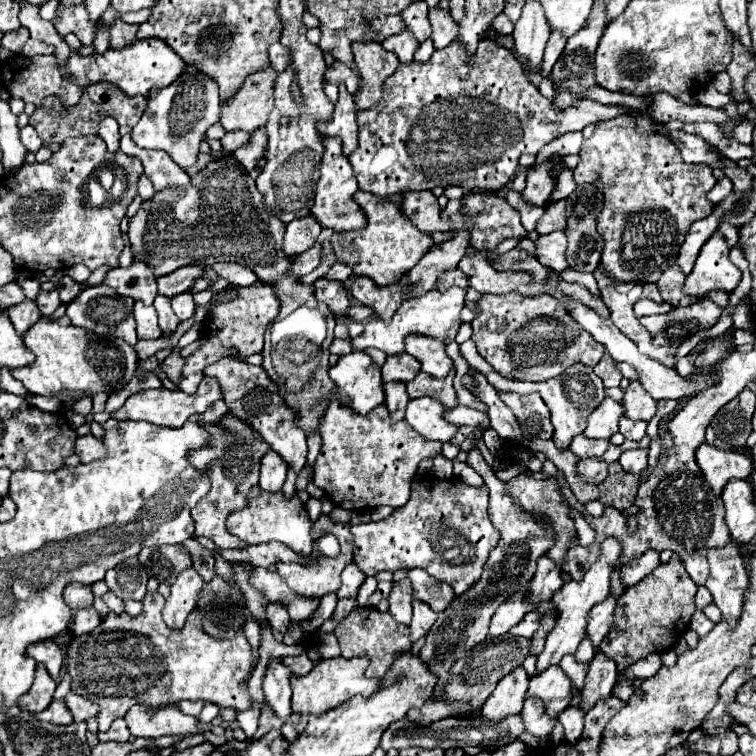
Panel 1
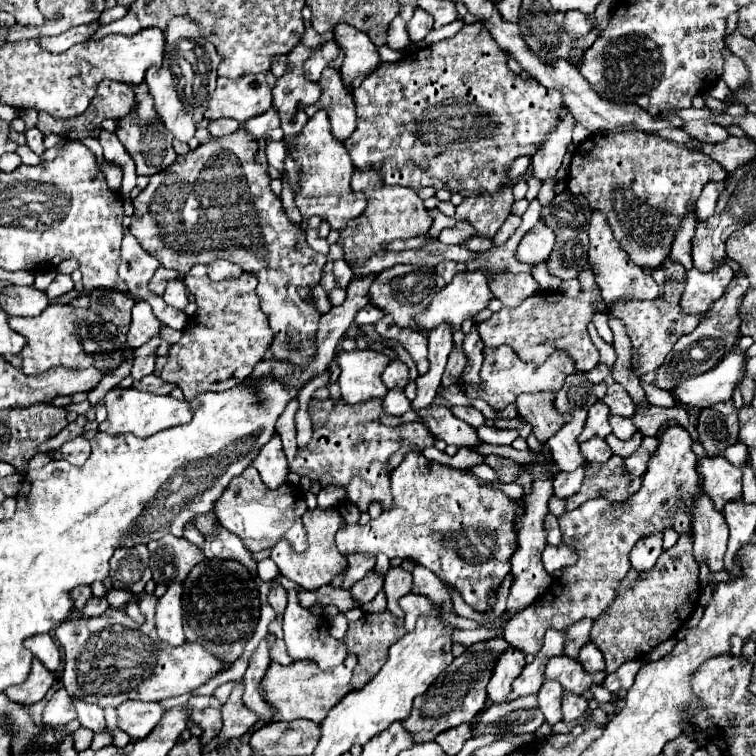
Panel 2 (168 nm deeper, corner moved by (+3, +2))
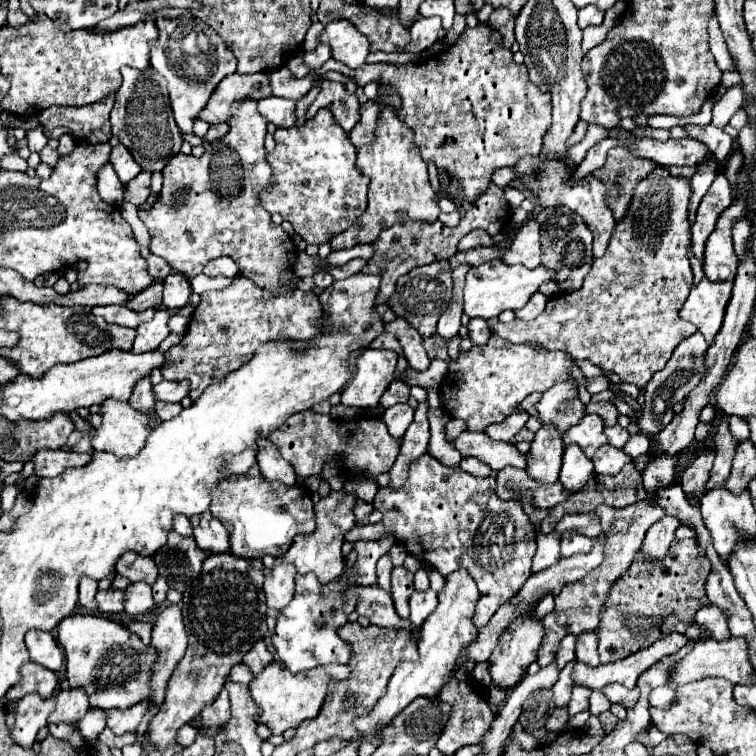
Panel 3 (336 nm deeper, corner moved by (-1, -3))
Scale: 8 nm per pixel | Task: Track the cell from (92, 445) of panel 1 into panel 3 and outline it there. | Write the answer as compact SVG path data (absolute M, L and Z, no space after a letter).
M46 449L34 455L34 463L36 463L34 473L40 477L52 477L52 475L60 475L66 467L82 467L90 463L90 459L92 459L90 453L76 453L76 451L66 451L66 449L56 449L56 451Z

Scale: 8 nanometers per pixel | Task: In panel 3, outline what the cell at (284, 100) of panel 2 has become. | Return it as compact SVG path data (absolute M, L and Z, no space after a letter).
M308 91L306 95L302 95L296 101L296 127L302 127L306 123L306 109L312 105L316 95L318 95L318 91Z

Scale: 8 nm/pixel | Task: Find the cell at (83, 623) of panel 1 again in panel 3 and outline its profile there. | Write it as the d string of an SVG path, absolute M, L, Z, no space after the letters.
M98 591L96 593L96 601L98 601L98 611L102 615L110 615L110 613L120 613L122 607L122 591Z

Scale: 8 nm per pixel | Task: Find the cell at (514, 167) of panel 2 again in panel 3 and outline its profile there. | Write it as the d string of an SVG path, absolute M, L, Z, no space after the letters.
M498 169L498 171L494 171L492 183L496 183L498 187L508 187L514 181L516 181L516 173L512 169Z

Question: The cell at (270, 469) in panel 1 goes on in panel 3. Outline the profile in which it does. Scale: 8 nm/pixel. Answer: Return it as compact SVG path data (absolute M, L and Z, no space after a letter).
M262 439L262 451L258 451L258 467L266 481L280 481L286 485L296 483L296 473L280 455L278 447L270 439Z

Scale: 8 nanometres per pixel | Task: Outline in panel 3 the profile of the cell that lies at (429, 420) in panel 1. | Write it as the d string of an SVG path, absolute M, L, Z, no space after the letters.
M462 431L452 445L460 451L462 457L476 457L478 461L486 463L490 469L500 471L508 465L526 467L526 455L520 455L520 451L504 441L494 441L486 437L484 433L474 433L474 431Z

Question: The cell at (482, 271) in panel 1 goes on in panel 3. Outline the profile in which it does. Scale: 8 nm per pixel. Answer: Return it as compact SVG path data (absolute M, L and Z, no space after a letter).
M536 291L536 293L528 299L528 303L526 303L522 309L516 309L514 313L516 313L518 319L526 319L526 321L530 321L530 319L538 317L538 315L544 311L546 301L548 301L546 295L542 295L540 291Z

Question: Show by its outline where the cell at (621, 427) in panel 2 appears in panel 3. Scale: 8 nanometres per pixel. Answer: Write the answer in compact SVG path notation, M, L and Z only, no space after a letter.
M612 425L612 427L606 427L606 437L608 437L608 443L614 445L614 447L624 447L626 441L630 439L630 433L626 429L622 429L620 425Z

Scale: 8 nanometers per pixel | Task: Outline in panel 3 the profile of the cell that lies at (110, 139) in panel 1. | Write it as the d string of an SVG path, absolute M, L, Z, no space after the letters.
M124 145L112 147L110 163L112 163L112 167L114 167L114 171L118 173L118 179L120 179L122 183L128 183L130 179L134 179L134 177L142 171L140 165L132 159L130 151L128 151Z

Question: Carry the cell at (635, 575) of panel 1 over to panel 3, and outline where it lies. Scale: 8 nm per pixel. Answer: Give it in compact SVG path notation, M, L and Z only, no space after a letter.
M664 517L664 519L660 519L658 523L654 523L654 525L648 529L646 539L644 539L640 551L642 551L644 555L648 555L650 559L654 559L654 561L664 559L666 553L668 553L670 543L672 543L672 539L674 539L674 529L676 529L676 527L680 527L680 525L678 525L678 519L674 519L674 517Z

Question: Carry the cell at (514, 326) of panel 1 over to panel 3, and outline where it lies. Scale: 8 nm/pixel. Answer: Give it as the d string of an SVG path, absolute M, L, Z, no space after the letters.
M658 167L654 175L642 179L642 183L638 183L638 187L634 189L630 215L626 215L622 223L616 223L606 255L602 259L594 259L584 285L574 293L562 295L560 305L540 313L536 319L514 319L510 323L496 323L492 327L492 333L510 343L532 343L540 351L566 351L574 359L588 359L604 371L616 373L624 383L644 387L654 371L660 371L666 359L670 359L670 351L674 351L674 347L682 339L698 331L692 323L678 317L678 311L692 287L692 269L686 253L690 243L688 199L690 183L686 183L684 179L670 179L670 175L666 175L666 171Z

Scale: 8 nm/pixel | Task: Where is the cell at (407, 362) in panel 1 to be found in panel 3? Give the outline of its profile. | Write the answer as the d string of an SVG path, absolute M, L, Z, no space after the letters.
M396 379L390 383L390 387L386 389L386 393L380 399L382 407L392 407L394 403L406 403L410 397L410 385L402 379Z

